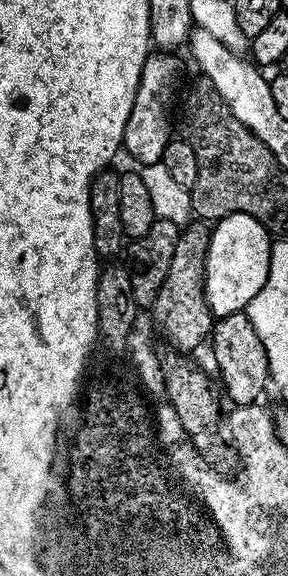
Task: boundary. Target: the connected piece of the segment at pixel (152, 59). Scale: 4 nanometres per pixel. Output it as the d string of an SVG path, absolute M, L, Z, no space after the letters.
M156 51L144 61L138 91L135 93L134 107L123 129L123 148L139 162L141 166L156 164L164 157L166 143L172 139L170 133L170 103L172 86L178 79L182 67L181 61L170 51Z

